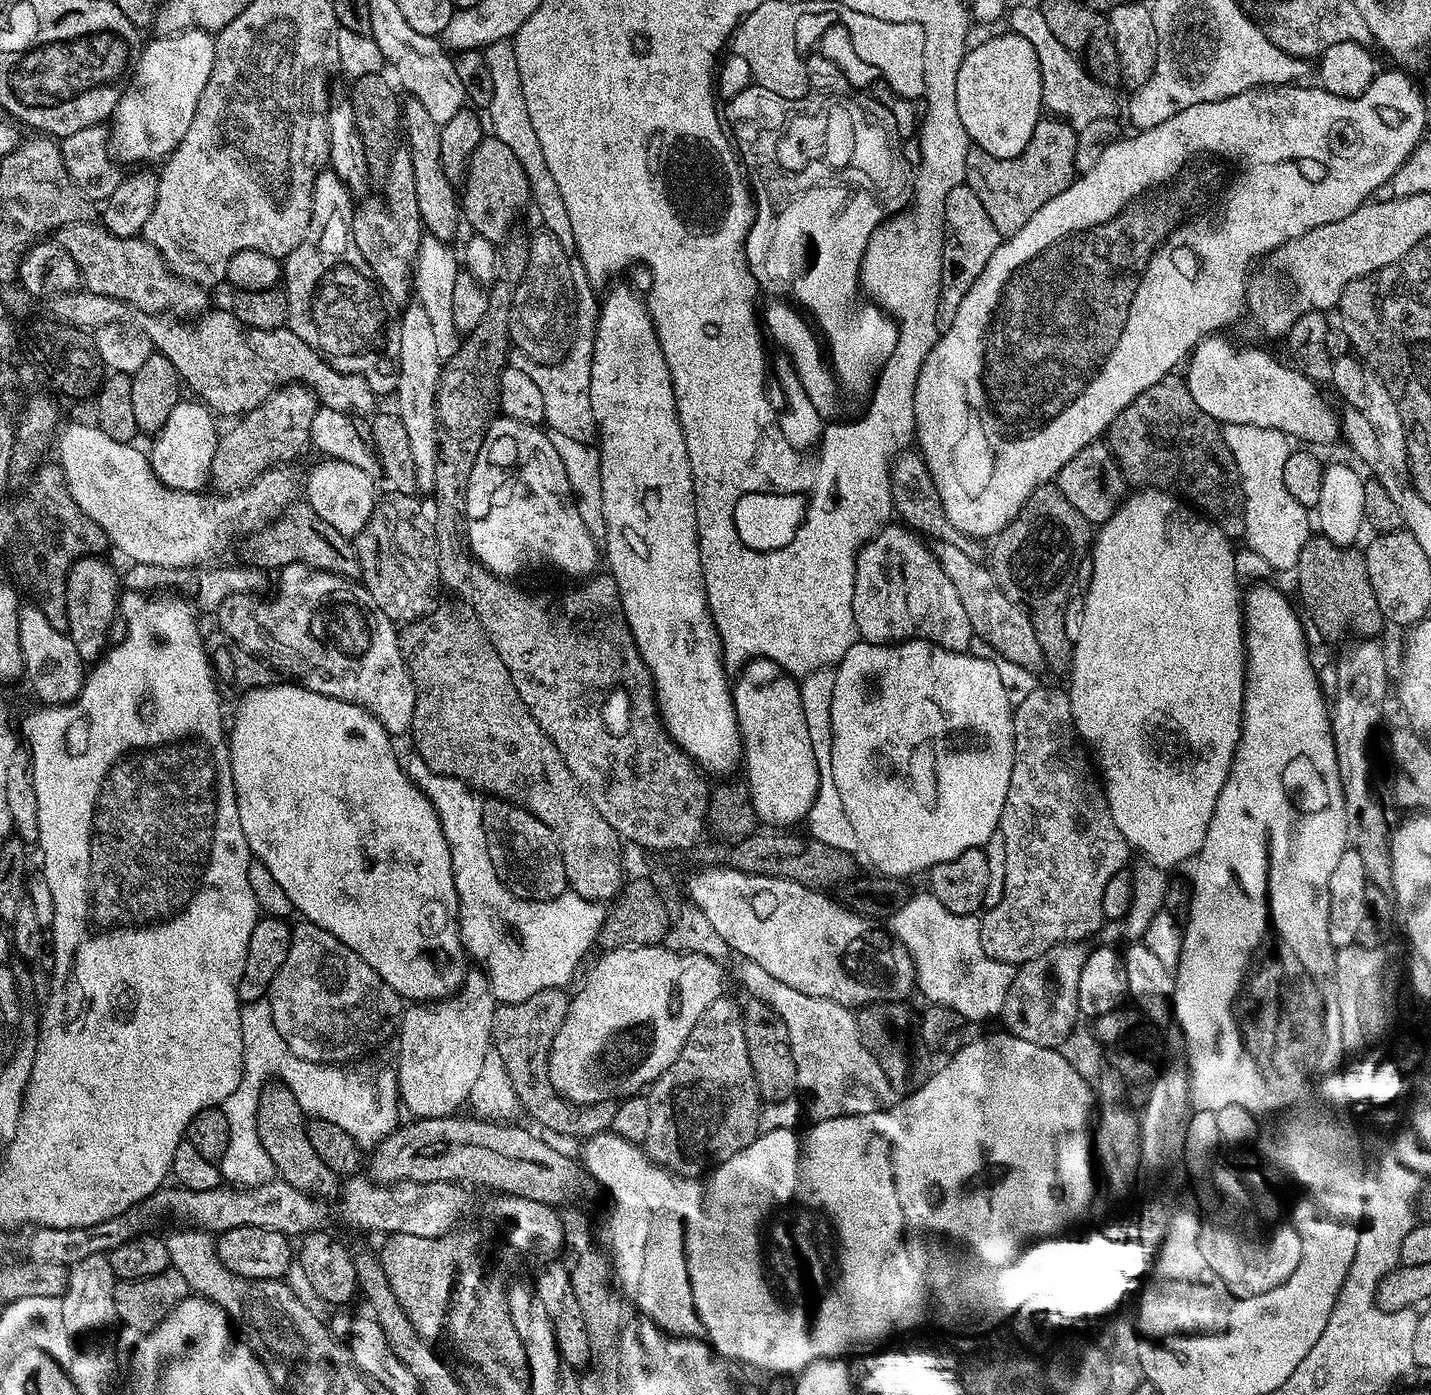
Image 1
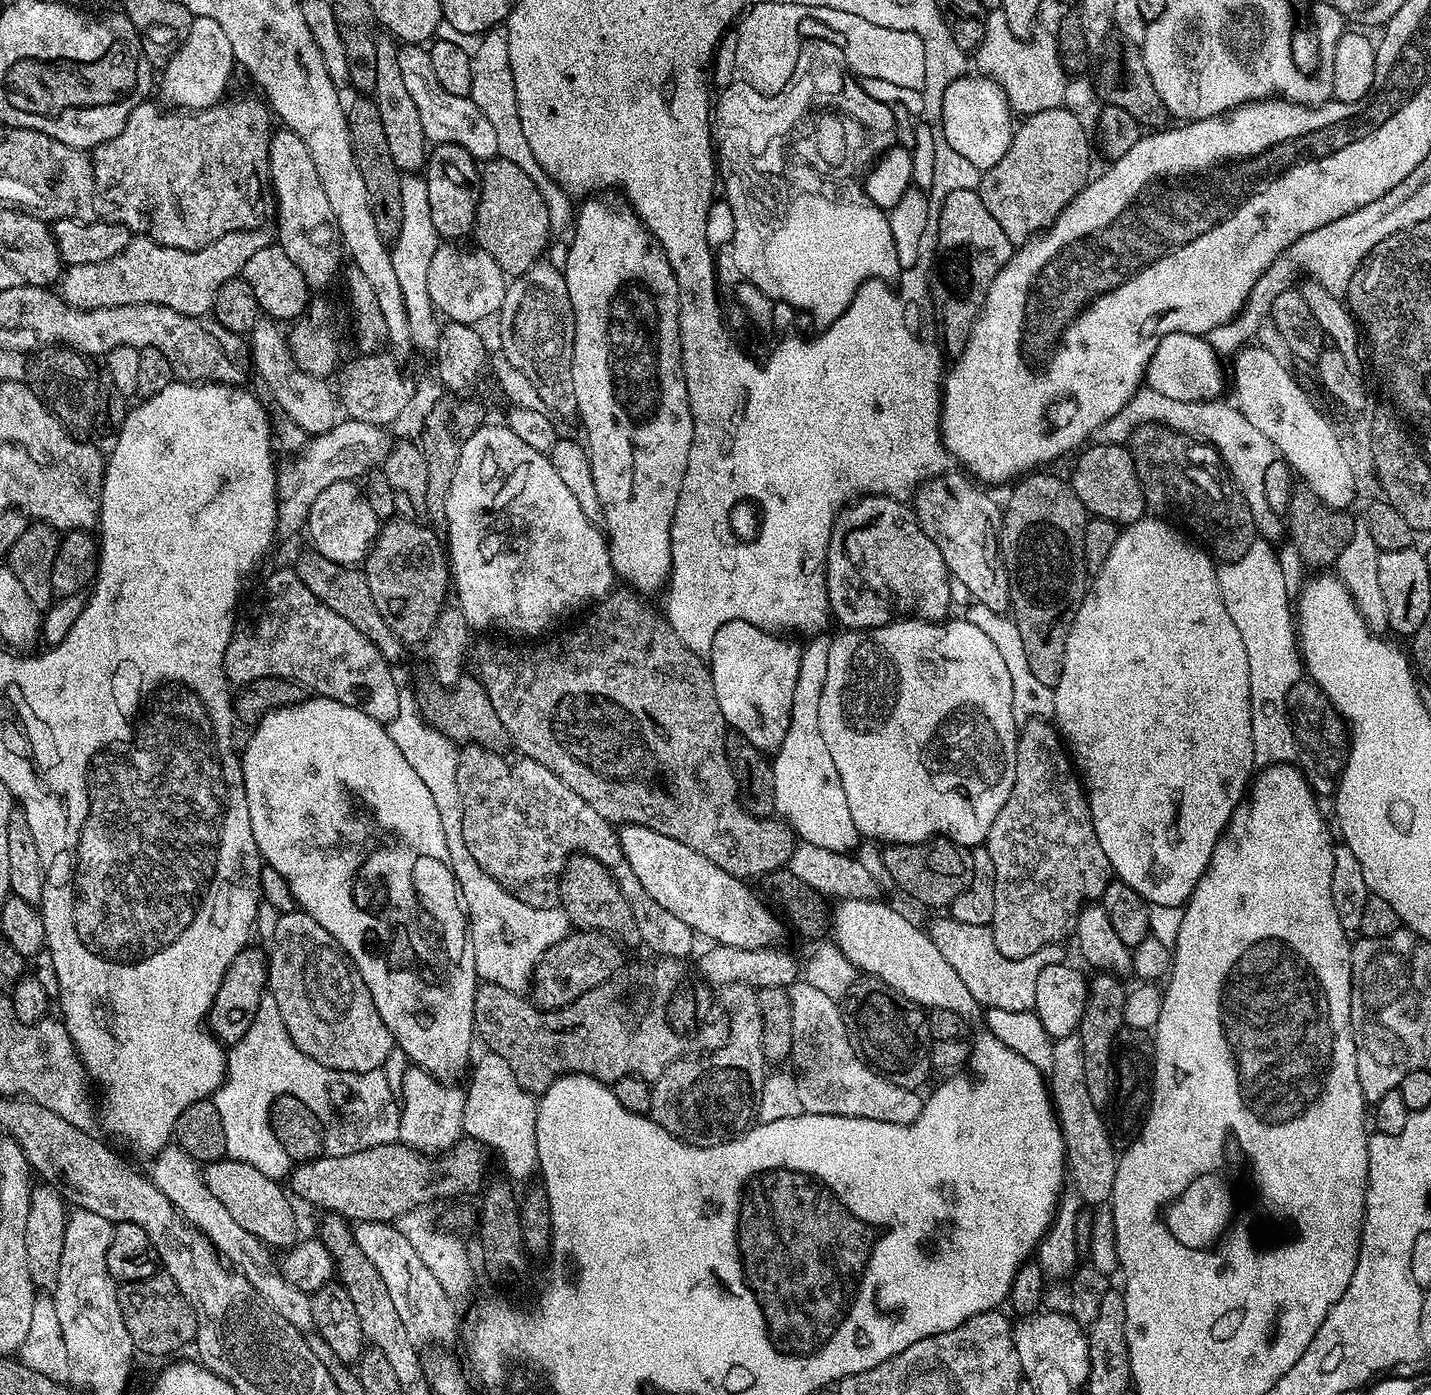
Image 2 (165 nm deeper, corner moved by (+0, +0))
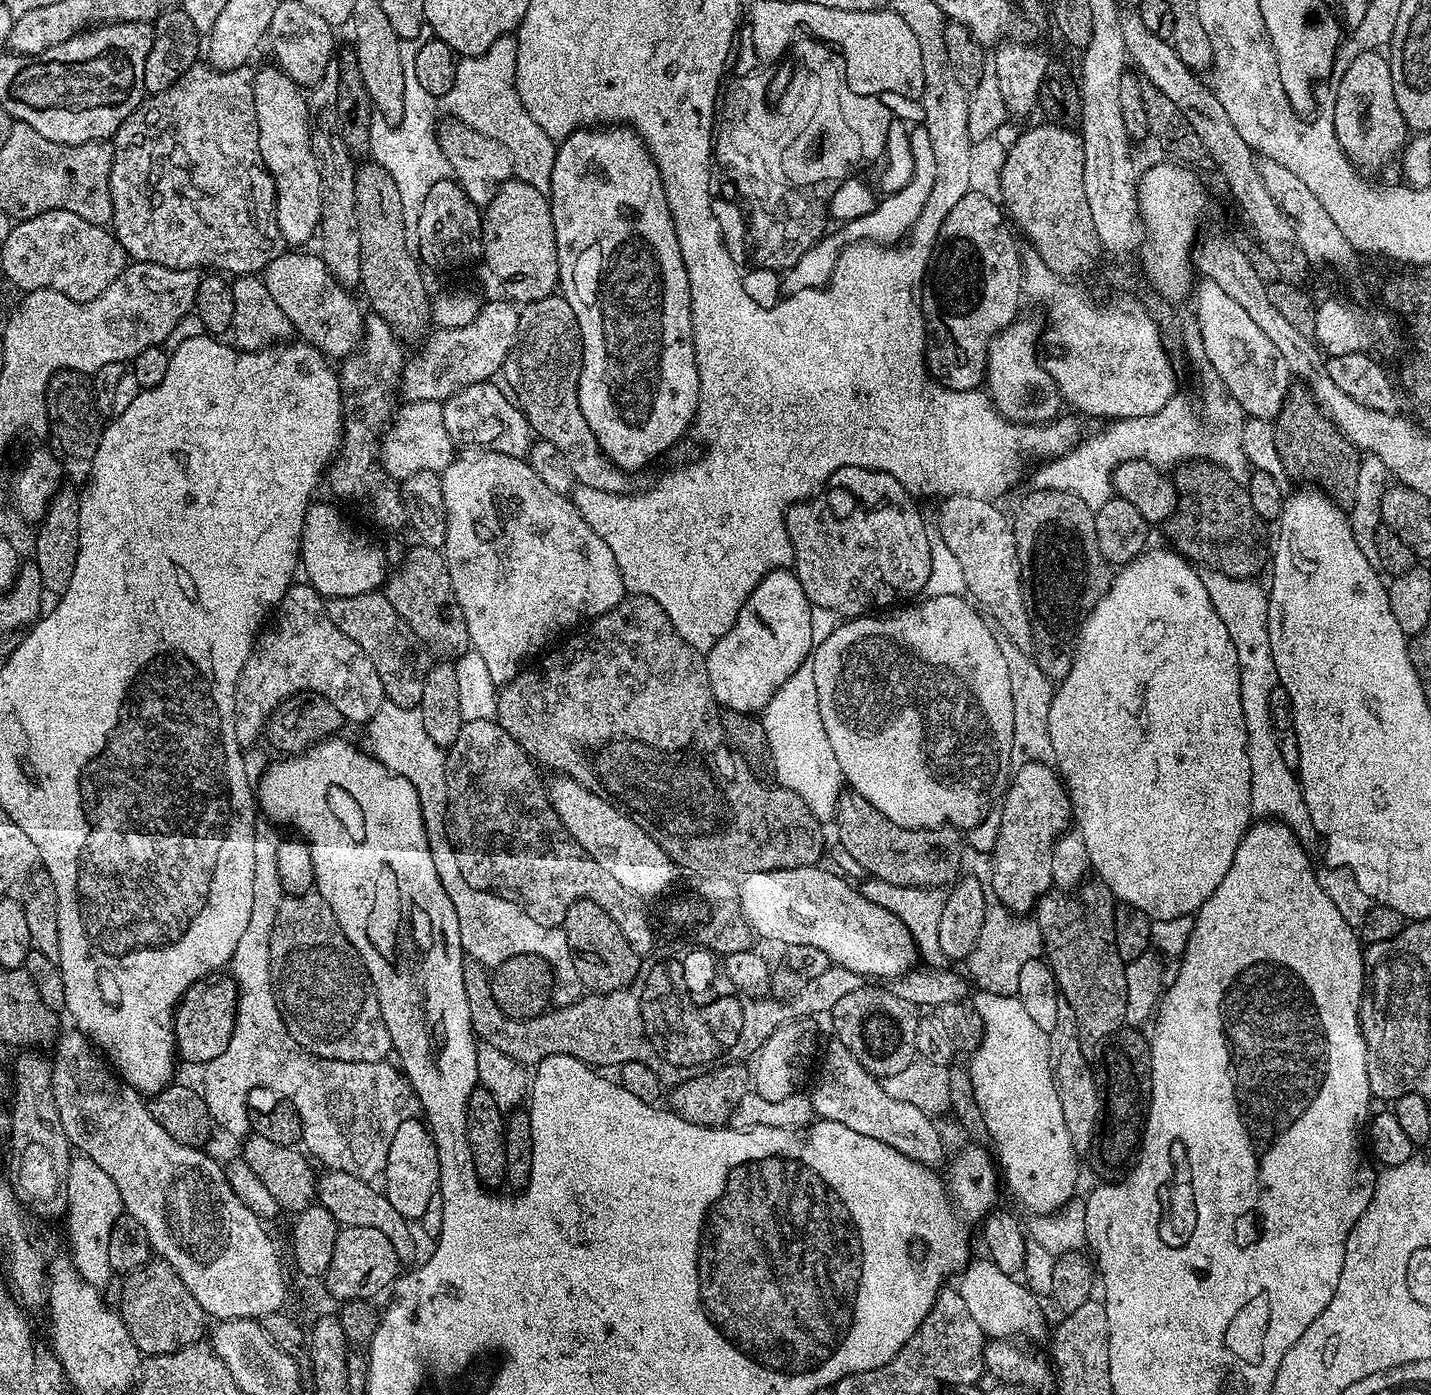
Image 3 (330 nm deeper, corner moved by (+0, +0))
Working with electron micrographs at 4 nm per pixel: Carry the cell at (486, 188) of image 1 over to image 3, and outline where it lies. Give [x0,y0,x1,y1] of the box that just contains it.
[482,178,560,306]

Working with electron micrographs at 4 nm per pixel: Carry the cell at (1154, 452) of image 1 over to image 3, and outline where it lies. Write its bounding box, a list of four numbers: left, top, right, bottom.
[1162,460,1270,579]

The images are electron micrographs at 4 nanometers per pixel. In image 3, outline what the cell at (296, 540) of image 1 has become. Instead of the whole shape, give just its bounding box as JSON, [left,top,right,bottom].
[326,591,429,708]

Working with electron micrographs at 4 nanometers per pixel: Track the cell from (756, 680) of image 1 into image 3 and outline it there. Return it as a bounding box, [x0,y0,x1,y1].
[704,568,814,714]

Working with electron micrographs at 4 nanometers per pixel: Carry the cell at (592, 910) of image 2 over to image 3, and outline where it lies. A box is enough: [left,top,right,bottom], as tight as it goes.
[562,900,642,993]

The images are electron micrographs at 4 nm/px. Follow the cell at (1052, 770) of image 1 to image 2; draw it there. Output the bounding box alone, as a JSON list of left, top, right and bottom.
[986,719,1114,959]

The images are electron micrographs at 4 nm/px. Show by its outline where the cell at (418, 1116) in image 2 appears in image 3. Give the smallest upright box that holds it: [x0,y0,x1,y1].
[382,1119,440,1222]

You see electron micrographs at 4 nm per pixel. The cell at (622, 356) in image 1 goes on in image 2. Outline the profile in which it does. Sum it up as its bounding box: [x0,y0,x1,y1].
[562,198,694,594]

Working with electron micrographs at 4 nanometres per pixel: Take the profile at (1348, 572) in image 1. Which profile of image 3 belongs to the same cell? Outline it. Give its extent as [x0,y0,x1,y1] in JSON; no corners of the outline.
[1272,382,1361,509]

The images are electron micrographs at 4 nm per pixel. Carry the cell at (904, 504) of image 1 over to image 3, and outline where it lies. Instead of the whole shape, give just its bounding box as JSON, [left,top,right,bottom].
[936,494,1034,653]

